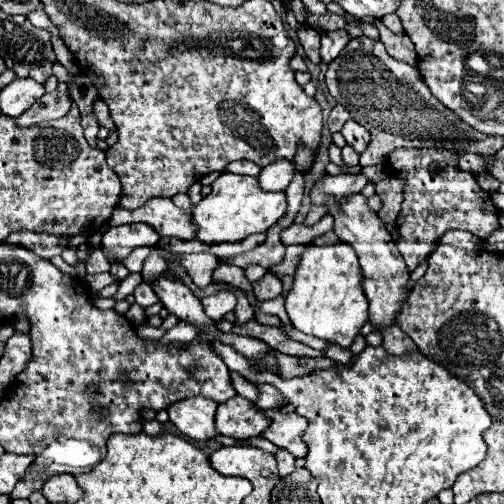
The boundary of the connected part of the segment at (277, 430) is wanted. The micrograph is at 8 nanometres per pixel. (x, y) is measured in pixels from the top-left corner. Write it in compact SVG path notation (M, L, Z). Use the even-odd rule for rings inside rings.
M276 408L274 410L266 410L264 416L268 416L270 426L268 430L262 432L262 438L270 440L272 444L286 448L292 456L306 456L306 446L304 446L304 432L306 432L306 418L290 412L290 414L282 414Z

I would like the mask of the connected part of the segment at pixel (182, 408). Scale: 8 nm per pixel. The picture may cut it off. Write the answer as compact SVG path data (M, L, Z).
M194 396L172 404L168 408L168 416L180 434L192 440L210 440L212 436L216 436L214 428L216 406L218 404L208 398Z

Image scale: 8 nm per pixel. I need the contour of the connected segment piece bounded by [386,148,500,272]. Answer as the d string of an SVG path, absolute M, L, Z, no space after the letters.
M396 148L386 160L390 172L394 172L404 182L404 200L396 222L400 238L396 240L396 245L410 272L432 253L434 242L448 230L466 230L478 238L484 238L500 228L498 212L490 194L478 186L472 172L458 168L458 160L460 156L456 152L448 152L446 148Z

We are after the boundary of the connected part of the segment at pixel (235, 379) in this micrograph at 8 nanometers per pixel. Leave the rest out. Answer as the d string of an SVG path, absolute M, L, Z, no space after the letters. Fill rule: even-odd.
M232 372L232 384L234 384L234 388L236 388L236 392L238 392L240 396L248 398L250 402L252 402L252 400L256 400L256 384L252 384L252 382L244 380L244 376L242 376L242 374Z

